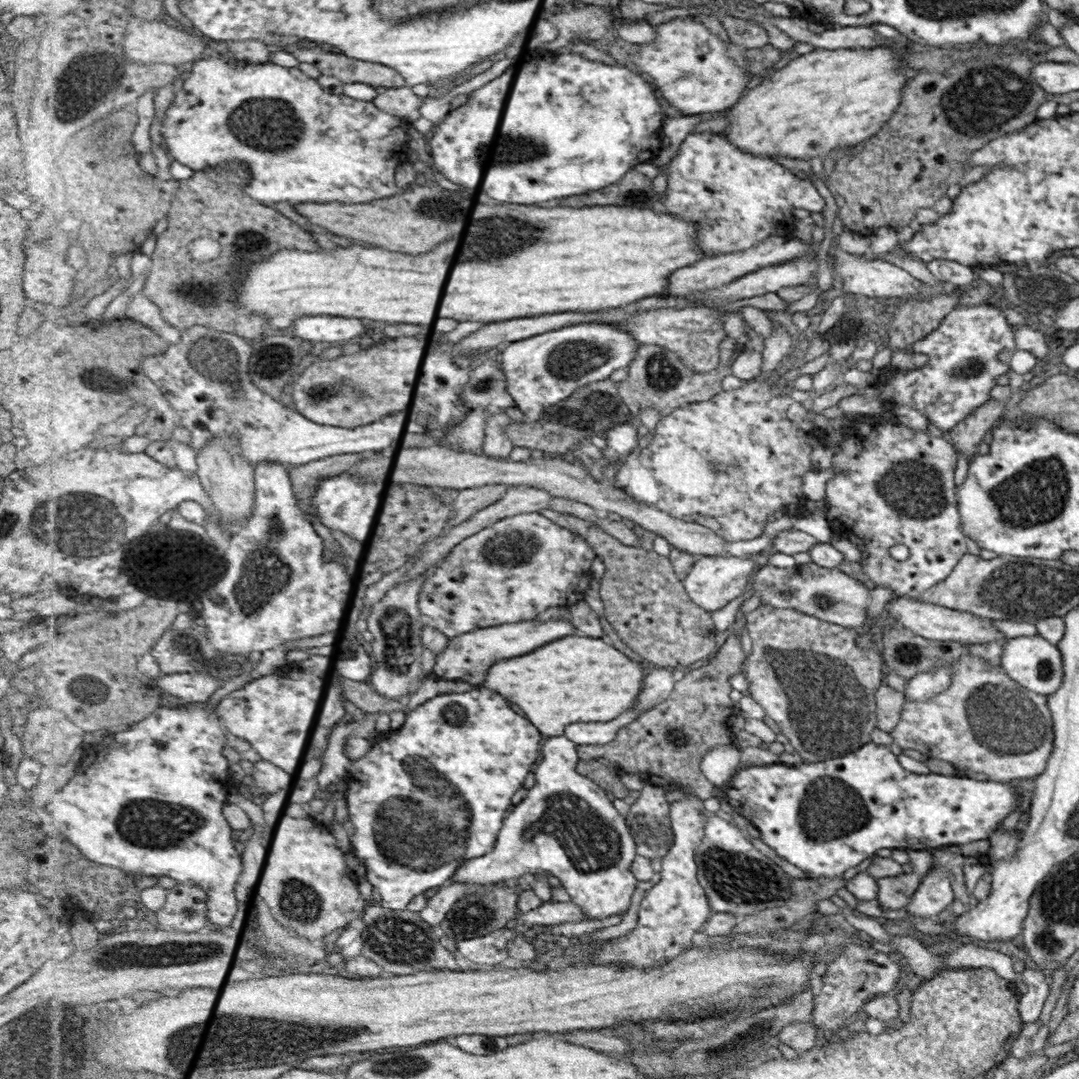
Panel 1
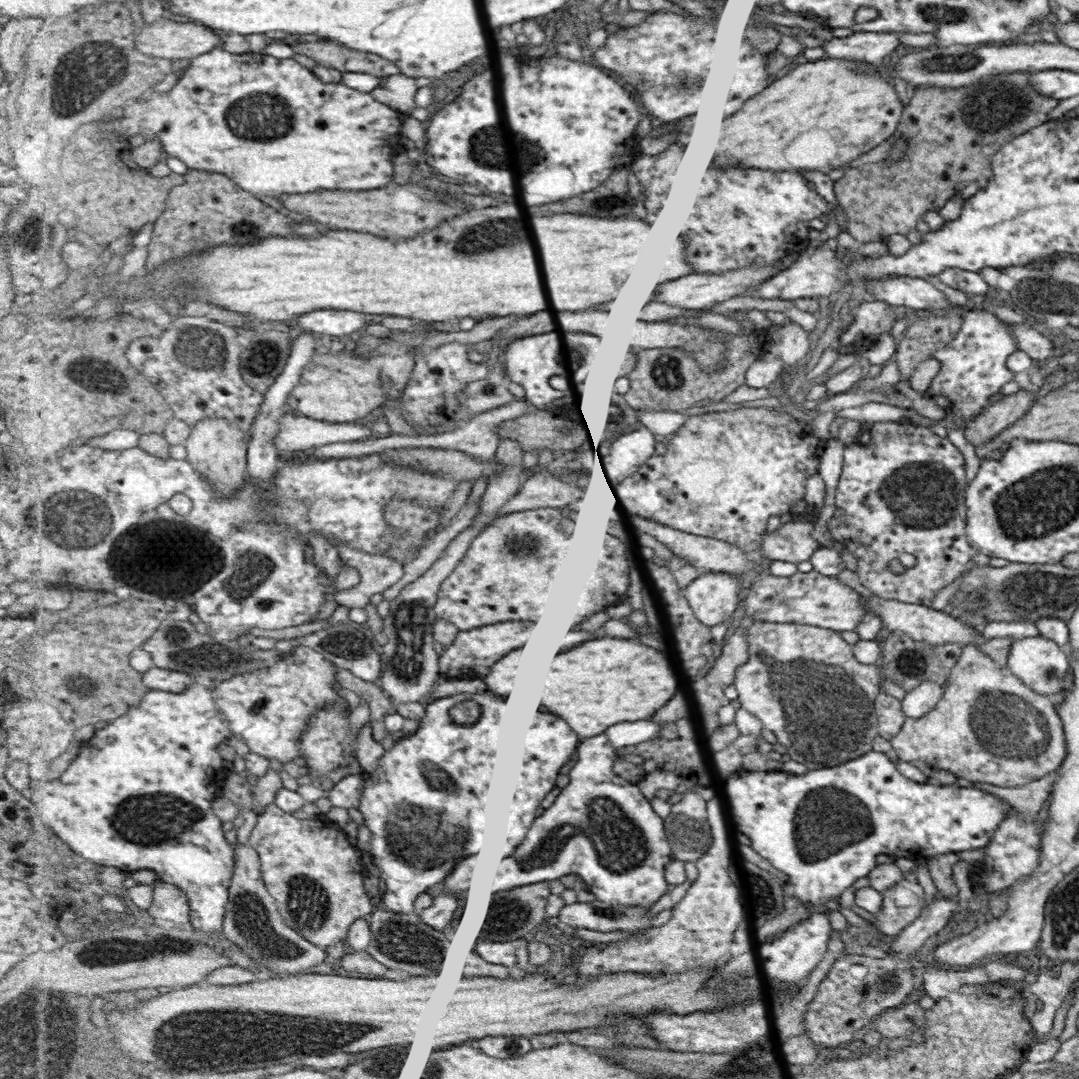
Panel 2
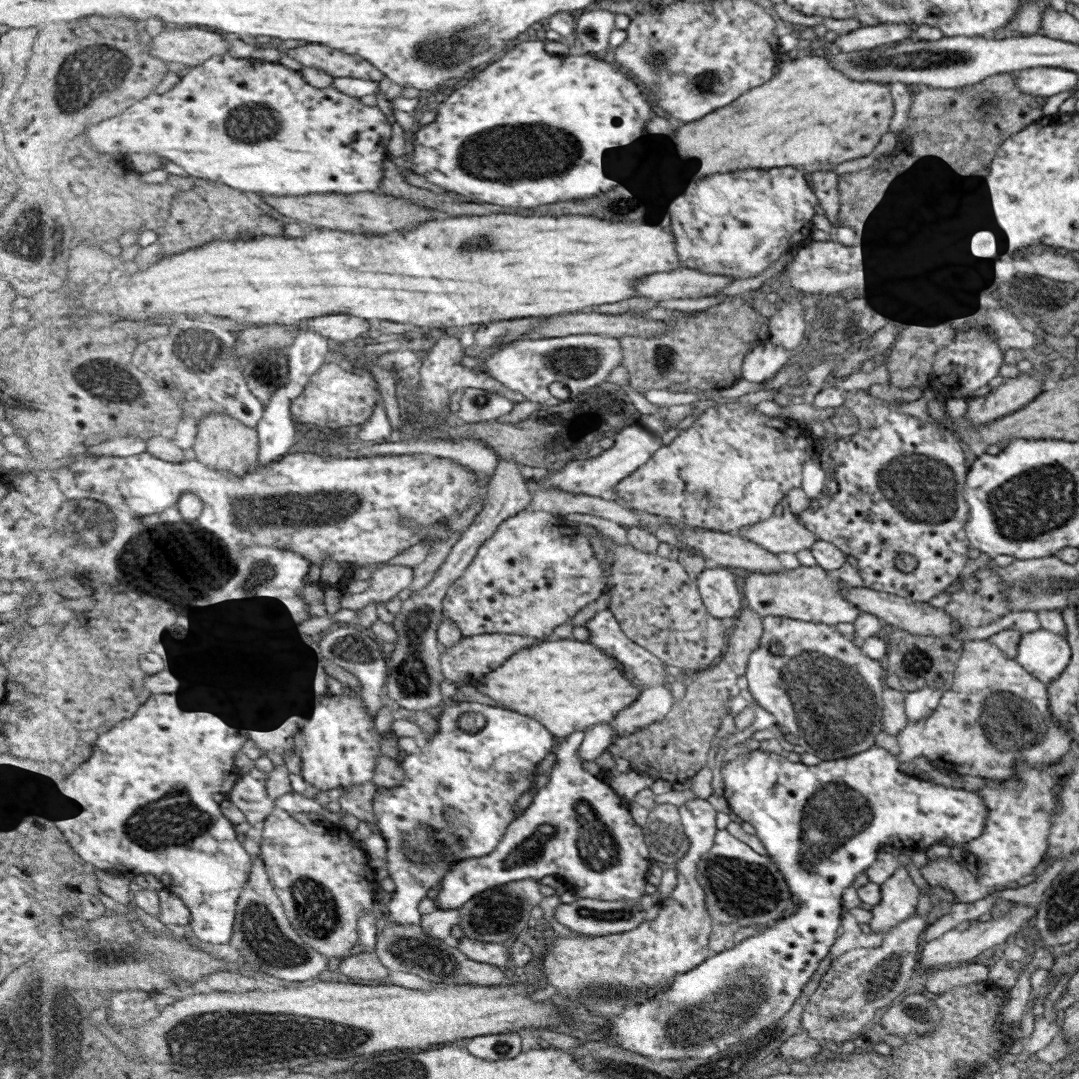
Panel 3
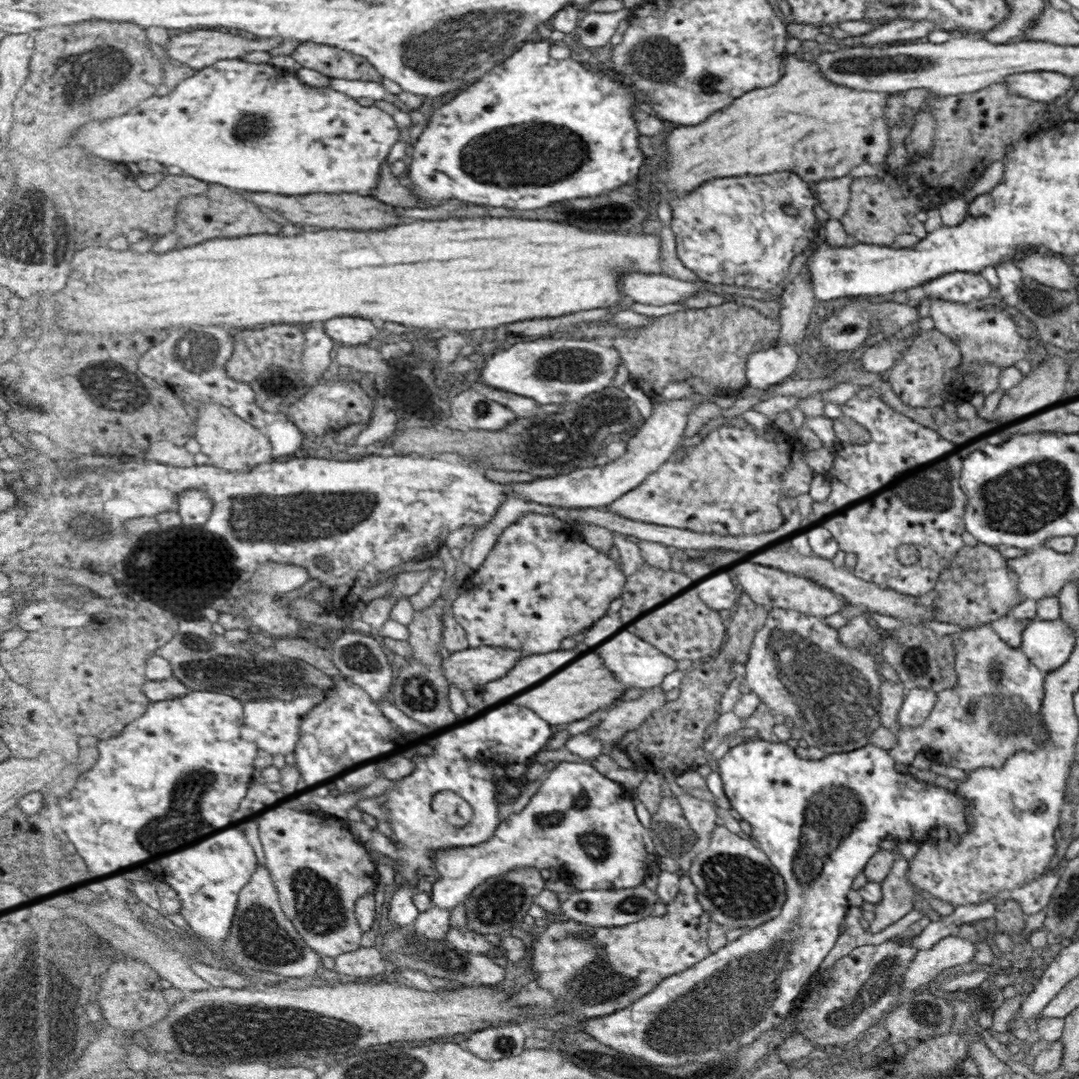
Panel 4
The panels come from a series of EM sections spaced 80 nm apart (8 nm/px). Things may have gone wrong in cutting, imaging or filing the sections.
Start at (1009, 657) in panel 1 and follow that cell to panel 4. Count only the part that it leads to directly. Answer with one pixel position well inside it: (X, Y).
(1049, 644)

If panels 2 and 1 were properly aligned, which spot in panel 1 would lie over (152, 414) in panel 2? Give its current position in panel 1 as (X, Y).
(164, 420)

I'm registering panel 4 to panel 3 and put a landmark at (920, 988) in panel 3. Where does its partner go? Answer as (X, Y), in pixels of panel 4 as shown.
(919, 986)

